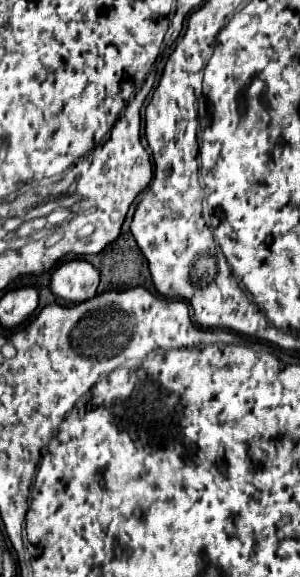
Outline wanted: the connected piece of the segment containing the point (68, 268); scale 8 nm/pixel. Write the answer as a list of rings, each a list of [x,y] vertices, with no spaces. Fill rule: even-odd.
[[[71,259],[61,263],[49,281],[49,289],[71,303],[81,303],[97,293],[99,271],[85,259]]]

